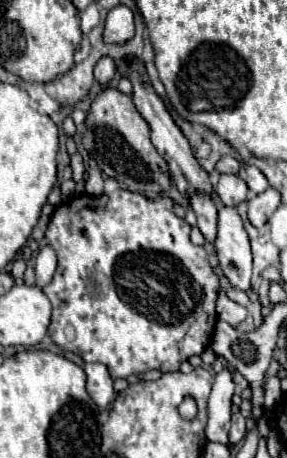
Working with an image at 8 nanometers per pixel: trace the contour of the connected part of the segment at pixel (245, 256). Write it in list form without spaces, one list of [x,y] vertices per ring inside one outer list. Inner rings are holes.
[[[219,207],[217,223],[217,259],[229,279],[231,287],[237,291],[251,289],[251,247],[245,233],[243,221],[233,207]]]

